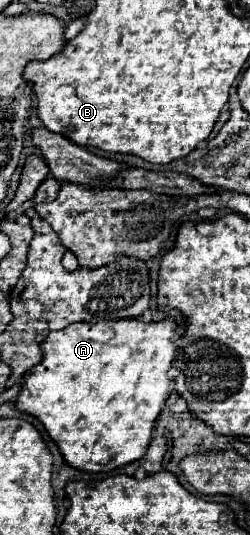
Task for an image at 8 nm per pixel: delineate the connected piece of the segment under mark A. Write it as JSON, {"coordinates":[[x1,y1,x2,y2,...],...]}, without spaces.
{"coordinates":[[122,318,96,324,80,322,64,330,52,330,42,342,42,362,24,376,16,408,36,416,58,444,66,462,78,470,110,472,118,466,136,462,146,454,156,418,170,396,166,372,176,360,176,338,174,318,164,318,160,322,146,322,144,318]]}

